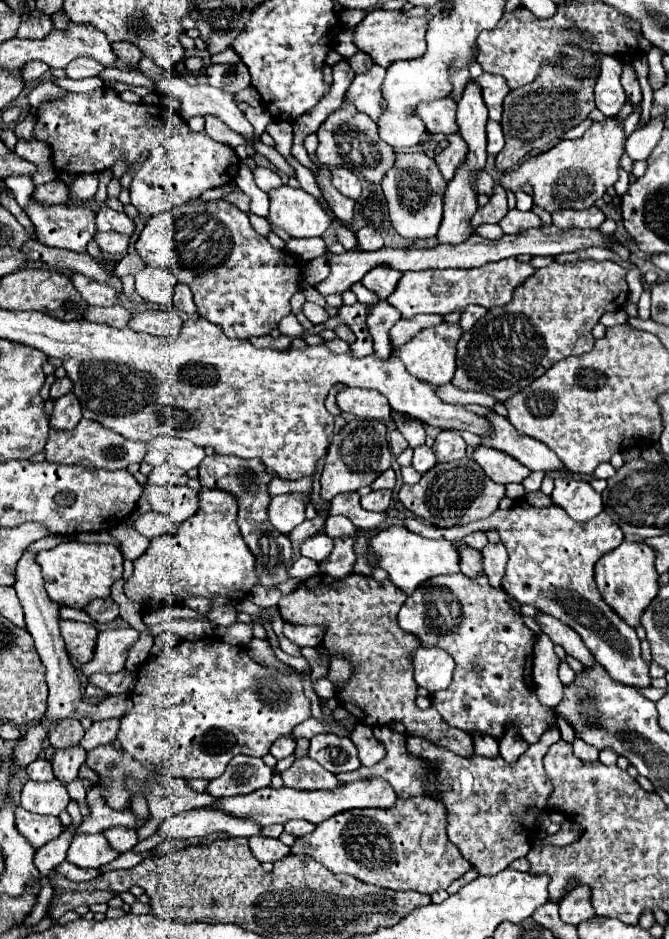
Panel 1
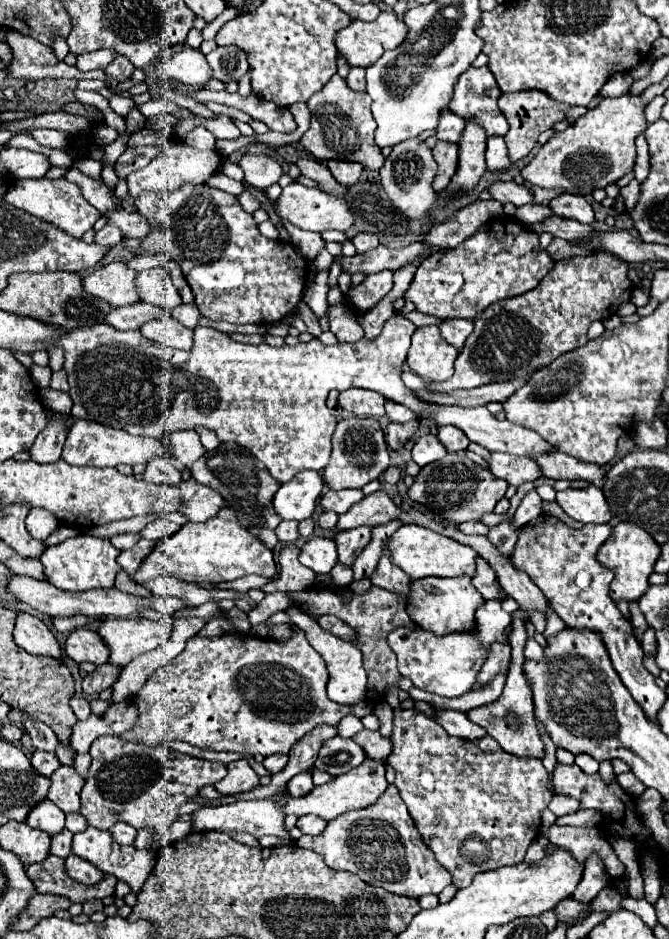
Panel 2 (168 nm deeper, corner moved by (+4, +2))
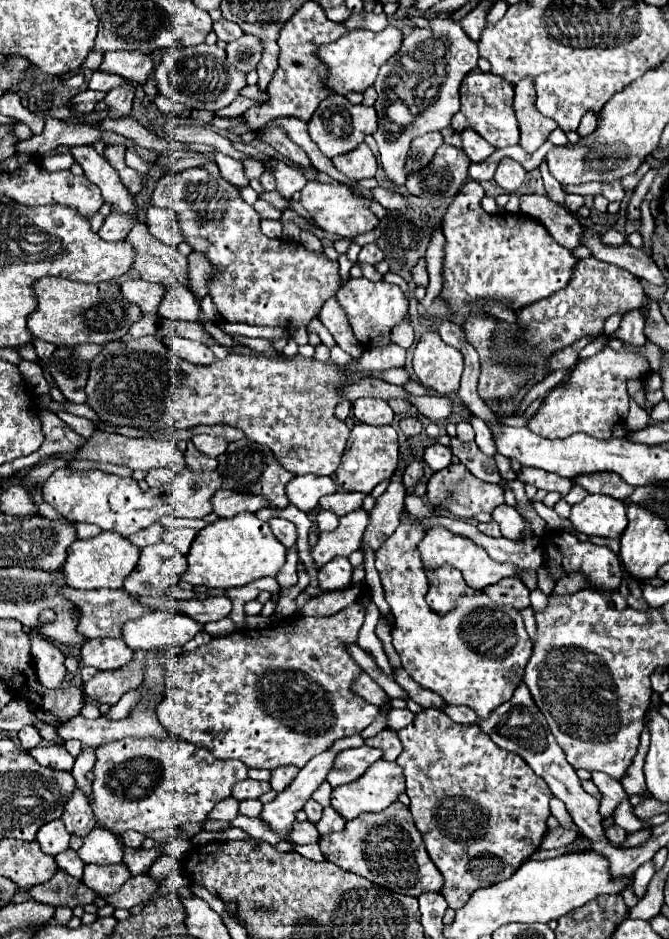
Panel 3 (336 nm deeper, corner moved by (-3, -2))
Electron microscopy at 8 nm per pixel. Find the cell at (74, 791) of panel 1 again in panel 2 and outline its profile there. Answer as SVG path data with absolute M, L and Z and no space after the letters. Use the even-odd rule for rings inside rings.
M68 814L66 816L66 828L72 832L72 834L78 834L78 832L84 832L88 828L88 820L82 816L82 814Z

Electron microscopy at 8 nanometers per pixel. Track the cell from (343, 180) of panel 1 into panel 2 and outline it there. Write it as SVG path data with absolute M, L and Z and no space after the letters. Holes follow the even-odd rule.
M330 160L326 166L330 168L332 176L346 188L352 188L360 180L360 174L364 170L358 162L342 162L342 160Z

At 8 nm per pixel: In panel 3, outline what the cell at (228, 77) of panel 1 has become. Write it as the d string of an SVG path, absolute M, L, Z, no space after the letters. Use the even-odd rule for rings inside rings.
M243 34L239 40L227 44L227 60L241 72L251 72L261 60L261 40L253 34Z

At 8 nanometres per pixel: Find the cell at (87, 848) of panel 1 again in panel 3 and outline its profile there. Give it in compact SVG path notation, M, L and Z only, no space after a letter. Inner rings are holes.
M97 826L89 836L83 838L77 856L85 864L117 864L123 860L123 850L113 832Z

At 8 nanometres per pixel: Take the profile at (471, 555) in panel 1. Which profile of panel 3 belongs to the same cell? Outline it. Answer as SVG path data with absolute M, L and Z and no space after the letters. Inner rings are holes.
M503 578L501 582L487 586L483 590L491 600L495 602L507 602L511 606L515 606L517 610L523 610L529 606L529 590L527 586L521 582L521 578Z

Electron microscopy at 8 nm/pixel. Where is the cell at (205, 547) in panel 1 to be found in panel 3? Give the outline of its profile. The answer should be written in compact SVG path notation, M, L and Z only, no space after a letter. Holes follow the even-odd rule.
M241 512L229 520L217 520L203 528L191 550L187 554L189 570L185 572L183 580L193 586L207 586L207 588L235 588L245 586L253 580L263 576L277 576L281 566L285 564L287 548L273 536L267 522L261 522L251 512Z

